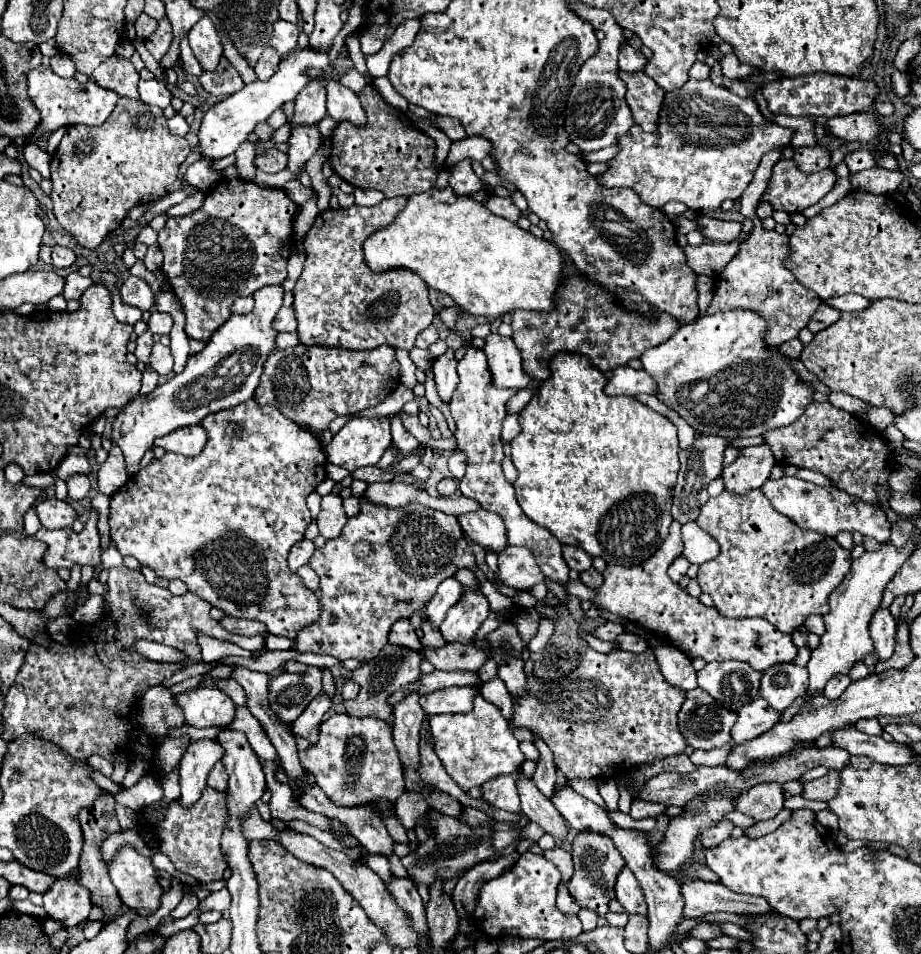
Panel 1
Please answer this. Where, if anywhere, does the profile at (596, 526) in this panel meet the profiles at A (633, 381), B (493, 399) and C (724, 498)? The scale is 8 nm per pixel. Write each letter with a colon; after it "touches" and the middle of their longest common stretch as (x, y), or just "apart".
A: touches (615, 395)
B: touches (532, 519)
C: apart

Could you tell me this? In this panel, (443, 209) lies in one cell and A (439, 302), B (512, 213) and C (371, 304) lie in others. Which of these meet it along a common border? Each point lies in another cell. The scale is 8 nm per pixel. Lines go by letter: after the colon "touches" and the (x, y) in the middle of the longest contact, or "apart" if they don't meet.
A: touches (444, 293)
B: touches (498, 215)
C: touches (393, 267)

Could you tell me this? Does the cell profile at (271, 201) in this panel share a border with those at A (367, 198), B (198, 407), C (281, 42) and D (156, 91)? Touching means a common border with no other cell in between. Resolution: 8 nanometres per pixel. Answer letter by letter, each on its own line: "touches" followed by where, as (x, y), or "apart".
A: apart
B: touches (218, 327)
C: apart
D: apart

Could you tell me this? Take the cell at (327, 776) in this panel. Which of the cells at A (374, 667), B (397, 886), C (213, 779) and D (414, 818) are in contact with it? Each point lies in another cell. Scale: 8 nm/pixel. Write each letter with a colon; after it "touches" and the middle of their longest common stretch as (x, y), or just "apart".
A: touches (368, 716)
B: apart
C: apart
D: touches (399, 795)

